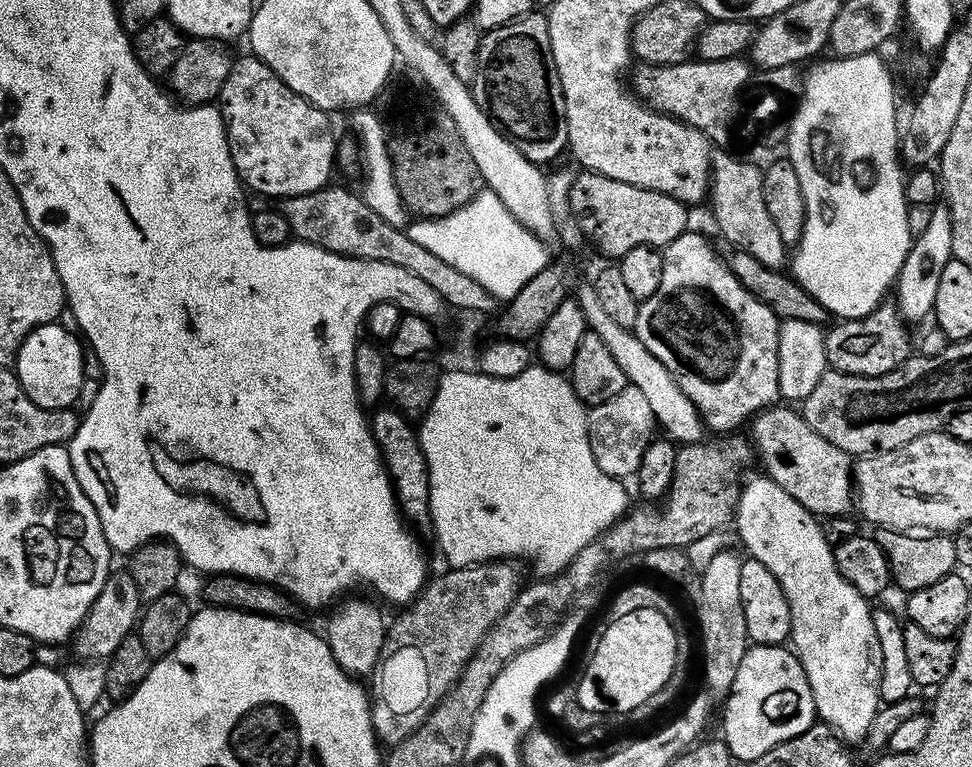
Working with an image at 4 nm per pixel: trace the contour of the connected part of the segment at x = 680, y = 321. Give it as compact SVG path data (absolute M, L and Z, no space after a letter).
M689 230L678 238L674 238L674 242L667 244L662 251L664 254L662 286L658 286L658 290L654 290L654 294L650 294L650 298L639 301L640 309L638 310L638 318L634 329L636 337L640 339L642 346L646 346L646 350L650 350L650 354L654 354L654 358L658 358L658 362L662 362L662 366L666 366L666 370L670 370L670 374L674 374L674 382L678 382L682 394L686 394L686 398L690 398L690 402L694 402L698 414L704 419L705 425L711 431L713 428L716 432L728 432L731 428L738 427L739 424L747 425L757 412L773 407L781 399L778 390L778 334L780 333L780 320L770 310L770 306L758 302L758 298L754 298L754 294L750 294L746 290L746 286L742 286L742 282L720 259L719 251L714 247L714 244L712 248L711 242L706 237L699 236L695 230Z

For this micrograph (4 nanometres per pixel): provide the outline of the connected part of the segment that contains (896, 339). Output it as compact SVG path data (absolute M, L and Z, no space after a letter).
M882 302L873 312L866 314L861 320L846 320L837 323L837 325L837 328L829 327L824 338L829 369L855 376L877 376L902 366L908 361L908 357L913 355L914 340L908 337L909 325L901 316L895 303Z

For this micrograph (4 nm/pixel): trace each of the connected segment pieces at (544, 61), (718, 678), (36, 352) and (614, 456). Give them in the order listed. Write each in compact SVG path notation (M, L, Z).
M533 10L527 16L481 35L478 70L475 78L470 81L470 87L472 97L481 110L509 140L515 140L518 150L522 150L522 154L526 154L530 162L547 165L547 160L554 159L560 151L563 153L567 149L566 102L562 98L562 82L558 78L554 54L550 50L548 18L543 11Z
M725 548L710 562L703 565L700 580L700 626L702 628L702 648L704 650L704 676L709 695L713 699L723 700L728 696L738 674L739 663L750 646L746 630L746 616L742 609L742 598L739 593L739 575L743 557Z
M57 327L56 330L56 336L40 336L44 334L39 331L31 332L16 351L14 371L30 402L43 408L72 408L80 391L86 386L83 372L86 348L64 327Z
M627 384L619 394L614 394L610 402L594 404L588 408L588 437L590 450L594 450L594 462L606 474L617 478L635 477L638 466L642 462L642 454L646 454L646 446L657 435L658 425L654 418L654 410L650 410L647 399L638 386Z

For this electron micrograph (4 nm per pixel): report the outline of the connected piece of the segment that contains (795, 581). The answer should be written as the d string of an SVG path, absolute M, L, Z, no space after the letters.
M757 474L743 481L740 501L736 504L735 524L736 532L748 551L747 555L762 562L762 566L766 566L766 570L778 578L778 586L782 586L782 594L786 594L792 619L790 644L800 660L802 670L806 670L817 717L835 729L845 741L863 741L876 712L882 707L882 645L878 643L878 634L874 634L869 601L853 584L846 582L846 578L842 578L834 562L833 547L823 537L821 521L801 504L794 502L794 498L790 498L790 494L786 494L786 490L782 490L782 486L778 486L778 482L770 477Z

